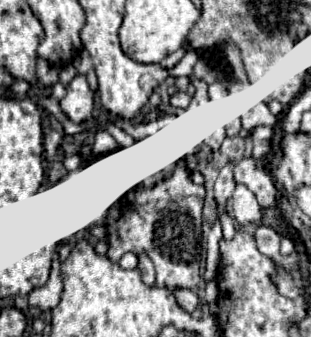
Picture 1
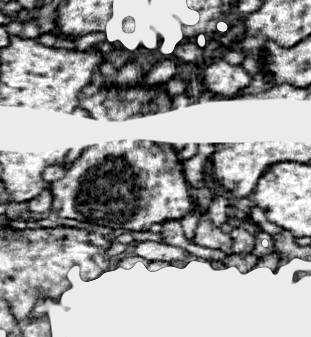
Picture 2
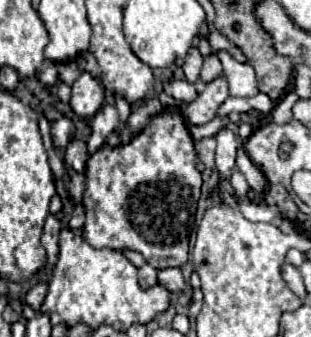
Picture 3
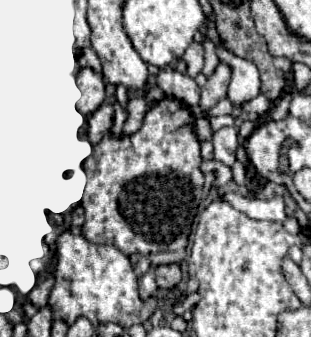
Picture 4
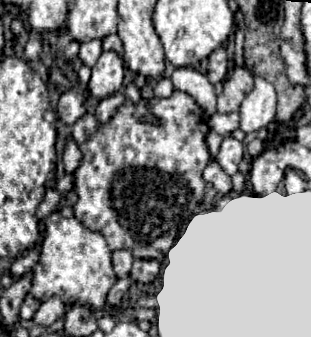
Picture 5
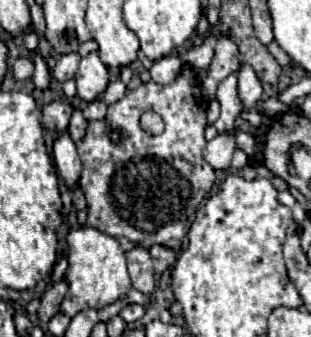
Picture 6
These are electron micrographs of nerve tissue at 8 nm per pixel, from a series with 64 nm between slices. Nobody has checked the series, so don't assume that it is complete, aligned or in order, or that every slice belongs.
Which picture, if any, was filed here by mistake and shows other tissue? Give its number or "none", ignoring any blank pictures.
none

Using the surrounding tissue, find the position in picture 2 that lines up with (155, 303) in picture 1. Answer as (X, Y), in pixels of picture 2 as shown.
(32, 177)

